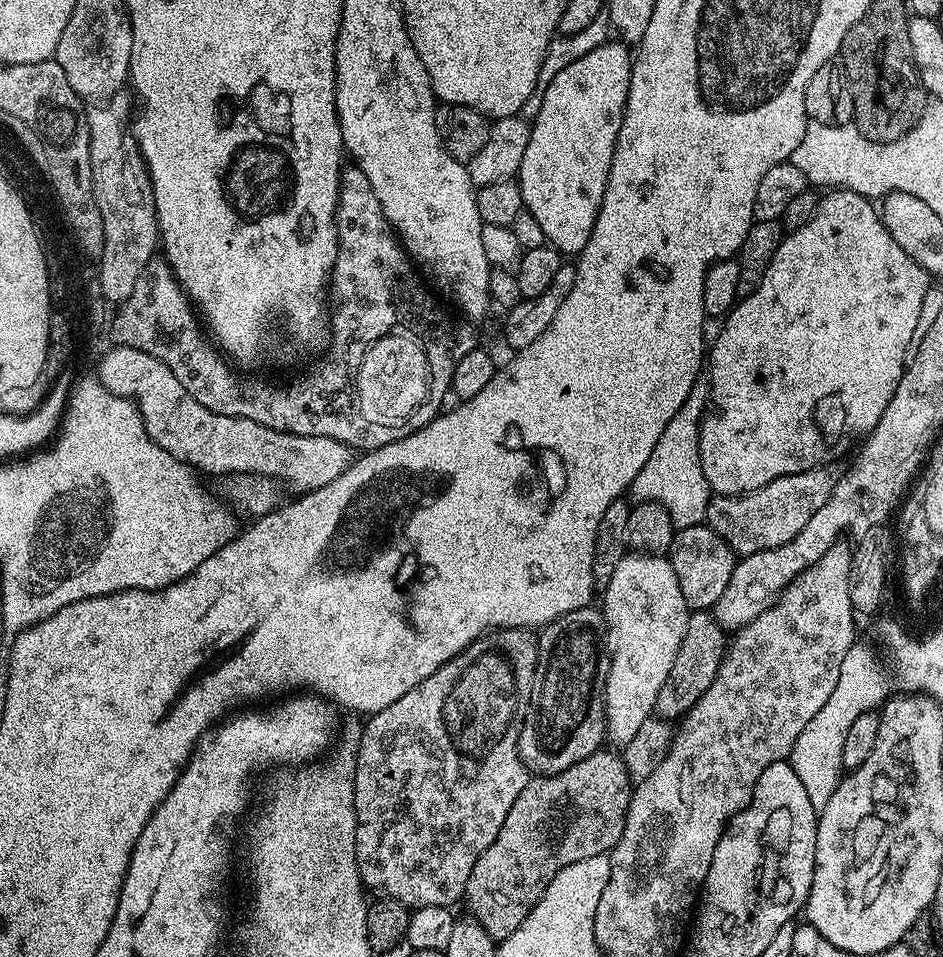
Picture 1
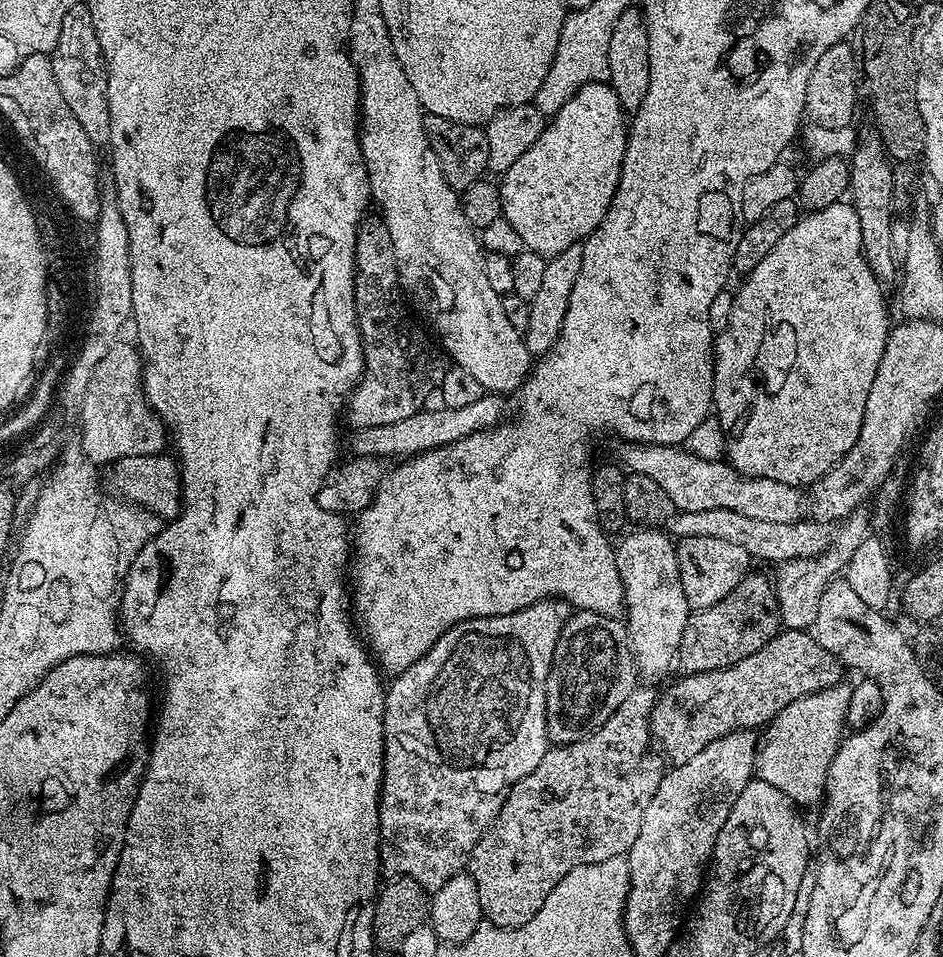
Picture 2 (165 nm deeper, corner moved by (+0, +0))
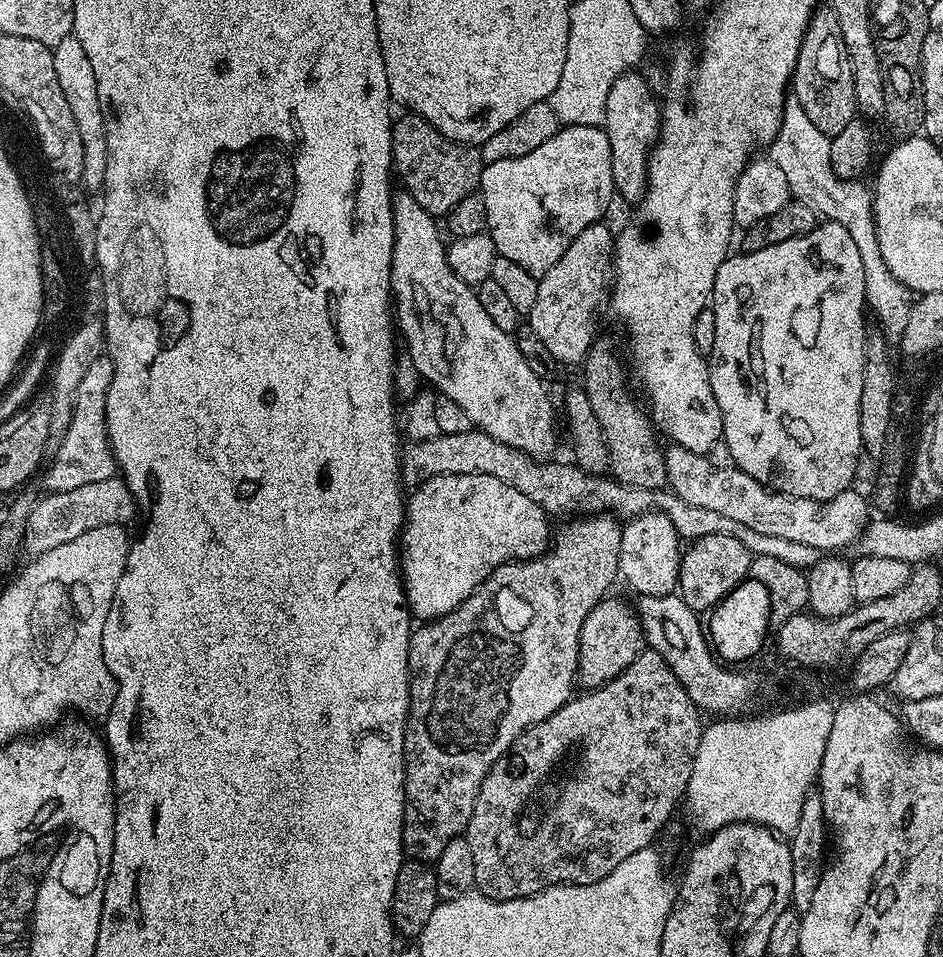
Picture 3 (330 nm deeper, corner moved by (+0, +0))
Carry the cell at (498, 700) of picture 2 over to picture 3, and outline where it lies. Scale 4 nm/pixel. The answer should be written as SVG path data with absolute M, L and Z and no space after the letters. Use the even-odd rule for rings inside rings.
M584 514L579 518L572 518L569 524L564 524L560 529L555 529L554 543L547 550L540 553L538 556L533 556L531 560L514 560L511 564L503 564L498 566L491 572L487 578L482 581L479 586L470 594L470 598L466 598L466 602L454 609L453 612L447 612L446 615L440 616L437 620L431 622L424 622L413 631L410 642L408 643L408 693L410 694L410 702L408 703L408 721L406 722L406 730L404 731L404 851L413 860L422 860L425 862L435 862L442 850L445 849L446 844L451 839L459 837L465 831L470 822L470 814L474 810L474 802L478 798L478 790L482 786L482 782L486 778L486 774L494 766L494 762L498 762L498 758L502 758L508 753L509 748L516 743L516 739L521 734L527 732L528 729L533 728L535 724L541 724L546 718L550 718L550 714L554 714L559 710L567 700L571 700L574 695L574 689L577 687L578 677L576 671L578 670L578 638L582 634L582 622L586 622L586 614L590 614L590 610L594 610L594 606L598 606L598 602L605 599L609 595L608 592L612 588L612 583L618 580L618 573L620 571L620 547L622 546L622 534L620 529L622 527L621 521L611 514Z

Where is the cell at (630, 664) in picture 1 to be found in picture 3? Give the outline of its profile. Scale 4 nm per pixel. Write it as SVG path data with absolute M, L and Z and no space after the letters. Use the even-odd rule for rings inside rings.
M647 512L627 521L620 533L622 546L619 575L633 588L633 593L641 596L673 595L680 583L682 541L670 518L666 518L666 514L661 512Z

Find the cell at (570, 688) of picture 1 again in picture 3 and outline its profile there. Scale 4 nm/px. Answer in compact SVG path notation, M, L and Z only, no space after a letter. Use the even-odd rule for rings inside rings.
M605 598L586 614L586 622L582 622L582 634L578 638L578 670L576 675L585 689L601 688L606 682L618 678L634 658L645 651L644 630L640 625L640 616L635 607L624 600Z

